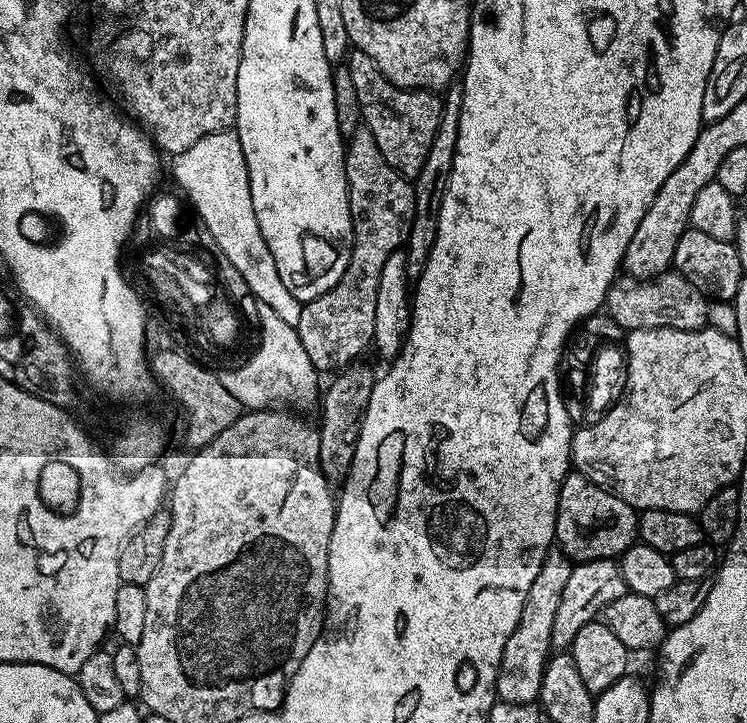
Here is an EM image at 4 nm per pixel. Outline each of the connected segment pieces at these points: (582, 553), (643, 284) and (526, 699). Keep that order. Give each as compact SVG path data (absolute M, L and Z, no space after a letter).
M579 474L565 476L564 483L560 485L560 500L556 504L556 531L555 543L561 544L563 551L573 561L585 560L611 560L623 556L627 548L631 548L638 540L638 512L631 508L627 502L615 492L607 488L599 488L591 480Z
M675 270L663 272L651 280L633 280L624 278L613 283L608 289L606 315L625 333L634 330L654 330L655 328L673 328L697 332L708 327L709 297L697 290L685 276Z
M549 554L544 558L538 578L534 578L534 586L526 594L526 602L522 606L522 614L518 618L518 626L510 634L506 646L500 651L500 667L496 669L496 695L508 704L531 704L540 695L540 682L543 678L545 663L549 659L554 614L558 614L558 606L562 602L562 590L566 590L566 582L570 578L574 564L567 555Z

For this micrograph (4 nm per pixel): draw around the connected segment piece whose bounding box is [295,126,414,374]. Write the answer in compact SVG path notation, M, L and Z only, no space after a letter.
M361 127L347 137L344 149L344 169L346 170L346 186L350 202L350 218L352 219L352 253L350 262L342 274L340 281L326 294L307 301L300 309L300 317L296 325L298 338L302 338L302 347L310 362L314 362L316 371L321 374L339 373L353 362L361 359L364 351L369 351L374 340L374 306L378 302L378 278L382 278L382 266L386 266L386 258L390 254L401 251L405 247L408 231L414 218L413 181L402 176L382 158L382 150L378 150L378 142L374 142L374 134Z

